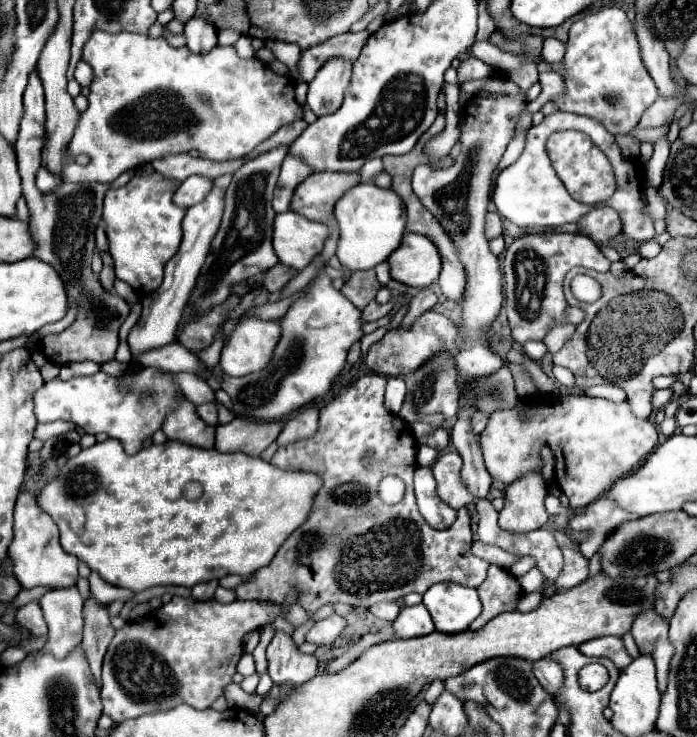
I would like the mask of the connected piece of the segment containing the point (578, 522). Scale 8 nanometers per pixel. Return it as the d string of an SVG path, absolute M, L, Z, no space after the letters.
M599 498L591 506L587 506L583 510L577 510L575 516L569 520L569 526L571 526L571 530L589 530L589 532L593 532L591 538L587 538L587 540L583 540L579 544L579 550L587 558L591 558L603 546L603 542L623 522L637 520L637 518L639 518L637 514L625 512L623 508L619 508L615 500L611 500L611 498Z

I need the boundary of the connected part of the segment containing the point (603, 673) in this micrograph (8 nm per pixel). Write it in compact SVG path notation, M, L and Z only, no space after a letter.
M589 664L579 672L579 686L587 692L601 690L607 684L607 680L607 670L601 664Z

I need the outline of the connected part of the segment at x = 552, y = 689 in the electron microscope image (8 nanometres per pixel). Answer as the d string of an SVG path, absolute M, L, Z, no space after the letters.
M541 658L533 664L533 674L535 678L541 682L541 686L549 692L549 694L557 694L557 690L561 688L563 682L563 670L557 662L553 662L551 658Z

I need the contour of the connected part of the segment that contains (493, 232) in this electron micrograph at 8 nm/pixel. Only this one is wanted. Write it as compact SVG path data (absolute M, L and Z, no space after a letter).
M489 212L489 214L487 214L487 226L485 226L487 238L489 238L489 240L491 240L491 238L497 238L497 236L501 236L501 232L503 232L503 226L501 226L499 214L497 214L497 212Z

